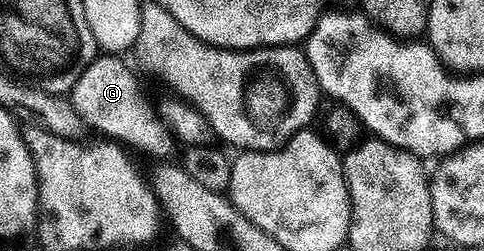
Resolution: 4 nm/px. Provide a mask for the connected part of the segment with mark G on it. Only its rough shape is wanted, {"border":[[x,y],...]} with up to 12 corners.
{"border":[[118,55],[69,94],[91,130],[154,159],[175,136]]}

